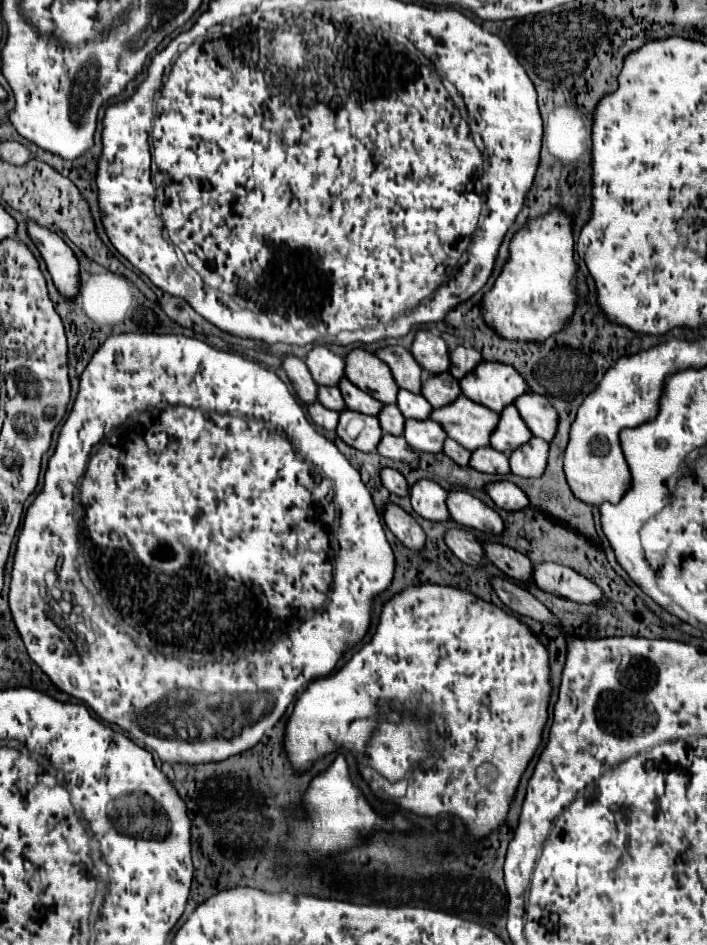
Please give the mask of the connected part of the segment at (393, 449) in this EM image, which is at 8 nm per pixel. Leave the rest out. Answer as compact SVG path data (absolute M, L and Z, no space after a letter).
M384 435L380 439L380 445L376 447L376 451L382 457L390 457L390 459L402 459L402 461L414 461L416 459L416 453L410 449L406 439L396 437L396 435Z

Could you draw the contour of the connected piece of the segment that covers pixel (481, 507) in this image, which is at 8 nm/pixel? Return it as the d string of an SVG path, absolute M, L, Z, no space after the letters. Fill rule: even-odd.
M448 491L446 505L450 517L460 525L488 533L500 533L504 529L500 515L466 491Z

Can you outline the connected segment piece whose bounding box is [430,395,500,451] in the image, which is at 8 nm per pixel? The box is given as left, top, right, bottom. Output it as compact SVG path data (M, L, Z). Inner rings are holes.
M464 395L456 397L456 401L446 407L432 409L430 413L432 421L440 421L440 425L444 425L450 439L470 451L488 445L498 417L500 415L492 413L492 409L484 409L484 405L476 405Z

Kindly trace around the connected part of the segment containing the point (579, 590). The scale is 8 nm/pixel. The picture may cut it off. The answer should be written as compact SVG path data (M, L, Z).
M538 563L532 567L532 581L546 593L576 601L576 603L596 603L602 601L602 591L598 585L582 577L570 567L558 563Z

